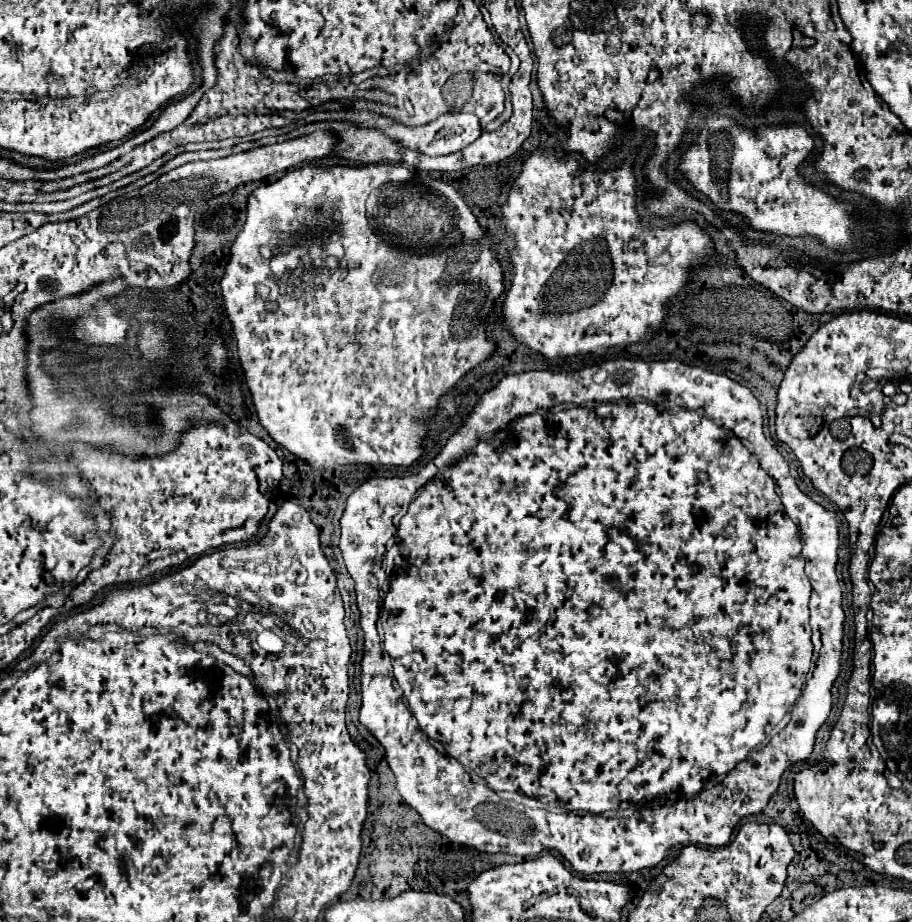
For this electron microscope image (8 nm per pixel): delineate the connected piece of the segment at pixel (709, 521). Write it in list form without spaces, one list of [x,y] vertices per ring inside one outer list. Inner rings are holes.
[[[619,357],[619,358],[618,358],[618,359],[612,359],[612,360],[606,360],[606,361],[604,361],[604,362],[602,362],[602,363],[601,363],[601,364],[598,364],[598,365],[593,365],[593,366],[587,366],[587,367],[585,367],[585,368],[582,368],[582,370],[578,370],[578,372],[574,372],[574,373],[572,373],[572,376],[570,376],[570,374],[569,374],[569,373],[564,373],[564,372],[562,372],[562,371],[558,371],[558,372],[552,372],[552,370],[533,370],[533,371],[527,371],[527,372],[522,372],[522,373],[518,373],[518,374],[512,374],[512,376],[506,376],[506,378],[502,378],[502,380],[500,380],[500,382],[498,382],[498,386],[494,386],[494,388],[492,388],[492,390],[490,390],[490,392],[486,392],[486,394],[484,394],[484,396],[482,396],[482,398],[480,398],[480,404],[478,404],[478,406],[476,406],[476,408],[474,408],[474,412],[472,412],[472,414],[470,414],[470,416],[468,416],[468,418],[466,418],[466,422],[464,422],[464,424],[462,424],[462,426],[460,426],[460,428],[458,428],[458,430],[456,430],[456,434],[454,434],[454,436],[452,436],[452,438],[450,438],[450,440],[448,440],[448,442],[446,442],[446,446],[444,446],[444,448],[442,448],[442,452],[440,452],[440,454],[438,454],[438,456],[436,456],[436,458],[434,458],[434,460],[432,460],[432,462],[430,462],[430,464],[428,464],[428,466],[424,466],[424,468],[422,468],[422,470],[420,470],[420,472],[418,472],[418,476],[410,476],[410,478],[409,478],[409,477],[388,477],[388,478],[384,478],[384,477],[374,477],[374,478],[370,478],[370,480],[368,480],[368,482],[364,482],[364,484],[362,484],[362,486],[360,486],[360,488],[356,488],[356,490],[354,490],[354,492],[352,492],[352,494],[350,494],[350,498],[348,498],[348,502],[346,502],[346,510],[344,510],[344,516],[342,516],[342,520],[340,520],[340,524],[342,524],[342,536],[340,536],[340,550],[342,550],[342,556],[344,556],[344,564],[346,564],[346,568],[348,568],[348,572],[350,572],[350,576],[352,576],[352,580],[354,580],[354,582],[356,582],[356,604],[358,604],[358,610],[360,610],[360,626],[362,626],[362,630],[364,630],[364,658],[362,658],[362,706],[360,706],[360,722],[362,722],[362,724],[364,724],[364,726],[366,726],[366,728],[368,728],[368,730],[370,730],[370,732],[372,732],[372,736],[374,736],[374,738],[376,738],[376,740],[378,740],[378,742],[380,742],[380,744],[382,744],[382,746],[384,746],[384,750],[386,750],[386,760],[388,760],[388,764],[390,764],[390,768],[392,768],[392,772],[394,772],[394,776],[396,776],[396,788],[398,788],[398,792],[400,792],[400,796],[402,796],[402,798],[404,798],[404,802],[406,802],[406,804],[408,804],[408,806],[412,806],[412,808],[414,808],[414,810],[416,810],[416,812],[418,812],[418,814],[420,814],[420,816],[422,816],[422,820],[424,820],[424,824],[426,824],[426,826],[430,826],[430,828],[432,828],[432,830],[436,830],[436,832],[440,832],[440,834],[442,834],[442,836],[446,836],[446,838],[450,838],[450,840],[452,840],[452,842],[456,842],[456,844],[464,844],[464,846],[470,846],[470,848],[476,848],[476,850],[480,850],[480,852],[490,852],[490,854],[494,854],[494,852],[508,852],[508,854],[516,854],[516,856],[538,856],[538,854],[542,854],[542,852],[544,852],[544,850],[548,850],[548,852],[560,852],[560,856],[564,856],[564,858],[566,858],[566,860],[568,860],[568,862],[570,862],[570,864],[572,864],[572,868],[574,868],[574,870],[576,870],[576,872],[580,872],[580,874],[586,874],[586,876],[590,876],[590,874],[602,874],[602,872],[608,872],[608,874],[614,874],[614,872],[636,872],[636,870],[642,870],[642,868],[652,868],[652,866],[656,866],[656,864],[660,864],[660,862],[662,862],[662,860],[666,860],[666,858],[668,858],[668,856],[670,856],[670,852],[672,852],[672,848],[674,848],[674,846],[690,846],[690,844],[698,844],[698,846],[704,846],[704,848],[716,848],[716,846],[724,846],[724,844],[728,844],[728,842],[730,842],[730,836],[732,836],[732,832],[734,832],[734,828],[736,828],[736,824],[738,824],[738,822],[740,822],[740,820],[742,820],[742,818],[746,818],[746,816],[752,816],[752,814],[758,814],[758,812],[762,812],[762,810],[764,810],[764,808],[766,808],[766,804],[768,804],[768,800],[770,800],[770,798],[772,798],[772,794],[774,794],[774,792],[776,792],[776,788],[778,788],[778,784],[780,784],[780,776],[782,776],[782,774],[784,774],[784,770],[786,770],[786,768],[788,768],[788,766],[792,766],[792,764],[794,764],[794,762],[798,762],[798,760],[806,760],[806,758],[808,758],[808,756],[810,756],[810,752],[812,752],[812,748],[814,748],[814,740],[816,740],[816,732],[818,732],[818,730],[820,730],[820,726],[822,726],[822,724],[824,724],[824,722],[826,722],[826,718],[828,718],[828,714],[830,714],[830,708],[832,708],[832,684],[834,684],[834,680],[836,680],[836,678],[838,678],[838,674],[836,674],[836,662],[838,662],[838,660],[840,660],[840,654],[842,654],[842,622],[844,622],[844,612],[842,612],[842,606],[840,606],[840,602],[842,602],[842,590],[840,590],[840,584],[838,584],[838,578],[836,578],[836,562],[838,562],[838,546],[840,546],[840,542],[838,542],[838,525],[837,525],[837,516],[836,516],[836,513],[835,513],[835,512],[833,512],[833,511],[828,511],[828,510],[826,510],[826,508],[822,508],[822,506],[820,506],[820,504],[816,504],[816,502],[814,502],[814,500],[810,500],[810,498],[808,498],[808,496],[806,496],[806,494],[802,494],[802,492],[800,492],[800,488],[798,488],[798,486],[796,486],[796,480],[794,480],[794,478],[792,478],[792,476],[788,476],[788,474],[790,474],[790,468],[788,468],[788,460],[786,460],[786,456],[784,456],[784,454],[780,454],[780,452],[778,452],[778,450],[776,450],[776,446],[774,446],[774,444],[770,444],[770,442],[768,442],[768,440],[766,440],[766,436],[764,436],[764,430],[762,430],[762,412],[760,412],[760,404],[758,404],[758,400],[756,400],[756,396],[754,396],[754,394],[752,394],[752,392],[750,392],[750,388],[746,388],[746,386],[742,386],[742,384],[738,384],[738,382],[734,382],[734,380],[730,380],[730,378],[728,378],[728,376],[724,376],[724,374],[714,374],[714,372],[708,372],[708,370],[704,370],[704,368],[696,368],[696,366],[688,366],[688,364],[684,364],[684,363],[682,363],[682,362],[680,362],[680,361],[677,361],[677,360],[655,360],[655,361],[650,361],[650,362],[645,362],[645,361],[643,361],[643,360],[630,360],[630,359],[628,359],[628,358],[624,358],[624,357]],[[622,370],[626,370],[626,372],[630,372],[630,376],[632,376],[632,378],[630,378],[630,382],[628,382],[628,384],[624,384],[624,386],[620,386],[620,384],[616,384],[616,382],[620,382],[620,380],[622,380]],[[590,402],[596,402],[596,404],[602,404],[602,416],[598,416],[598,414],[596,414],[596,412],[594,412],[594,414],[592,414],[592,412],[588,412],[588,406],[583,406],[583,405],[584,405],[584,404],[590,404]],[[556,404],[572,404],[572,405],[574,405],[574,406],[576,406],[576,408],[570,408],[570,410],[560,410],[560,412],[552,412],[552,410],[550,410],[550,412],[536,412],[536,410],[540,410],[540,408],[542,408],[542,410],[548,410],[548,408],[556,408]],[[406,506],[408,506],[408,512],[406,512],[406,514],[404,514],[404,516],[402,516],[402,520],[400,520],[400,524],[398,524],[398,532],[396,532],[396,526],[394,526],[394,516],[396,516],[396,514],[398,514],[398,512],[400,512],[400,510],[402,510],[402,508],[406,508]],[[394,532],[396,532],[396,542],[394,542],[394,546],[392,546],[392,548],[390,548],[390,550],[388,550],[388,552],[386,552],[386,542],[388,542],[388,540],[390,540],[390,538],[392,538],[392,536],[394,536]],[[388,580],[390,580],[390,588],[388,588],[388,592],[386,592],[386,594],[384,594],[384,624],[381,624],[381,623],[380,623],[380,622],[377,622],[377,620],[378,620],[378,618],[379,618],[379,616],[380,616],[380,613],[381,613],[381,609],[380,609],[380,607],[382,607],[382,601],[383,601],[383,594],[382,594],[382,596],[380,596],[380,588],[385,588],[385,587],[386,587],[386,586],[387,586],[387,585],[388,585]],[[810,626],[816,626],[816,630],[818,630],[818,634],[820,634],[820,640],[822,640],[822,648],[820,648],[820,656],[818,656],[818,660],[816,660],[816,668],[814,668],[814,674],[812,674],[812,680],[808,680],[808,682],[806,682],[806,686],[804,686],[804,690],[802,690],[802,694],[800,694],[800,688],[802,688],[802,684],[804,684],[804,678],[806,678],[806,674],[808,674],[808,670],[810,670],[810,662],[812,662],[812,640],[810,640]],[[788,712],[790,712],[790,722],[788,722],[788,724],[786,724],[786,726],[784,726],[784,728],[782,728],[782,730],[780,730],[780,732],[778,732],[778,734],[776,734],[776,736],[774,736],[774,738],[770,738],[770,742],[768,742],[768,744],[762,744],[762,746],[758,746],[758,744],[760,744],[760,742],[762,742],[762,740],[764,740],[764,738],[766,738],[766,736],[768,736],[768,734],[770,734],[770,730],[772,730],[772,728],[774,728],[774,726],[776,726],[776,724],[778,724],[778,722],[780,722],[780,720],[782,720],[782,718],[784,718],[784,716],[786,716],[786,714],[788,714]],[[420,728],[422,728],[422,730],[424,730],[424,732],[426,732],[426,734],[428,734],[428,736],[430,736],[430,738],[432,738],[432,740],[436,740],[436,742],[438,742],[438,744],[442,744],[442,748],[444,748],[444,750],[446,750],[446,754],[450,754],[450,756],[452,756],[452,758],[450,758],[450,756],[446,756],[446,754],[442,754],[442,752],[438,752],[438,750],[436,750],[436,748],[434,748],[434,746],[432,746],[432,744],[430,744],[430,740],[428,740],[428,736],[426,736],[426,734],[424,734],[424,732],[422,732],[422,730],[420,730]],[[624,800],[628,800],[628,802],[629,802],[629,803],[630,803],[630,804],[631,804],[631,805],[633,805],[633,806],[630,806],[630,808],[628,808],[628,810],[620,810],[620,812],[618,812],[618,816],[590,816],[590,814],[588,814],[588,816],[582,816],[582,812],[587,812],[587,813],[591,813],[591,814],[596,814],[596,815],[598,815],[598,814],[602,814],[602,813],[604,813],[604,812],[612,812],[612,808],[618,808],[618,804],[624,804]]]

